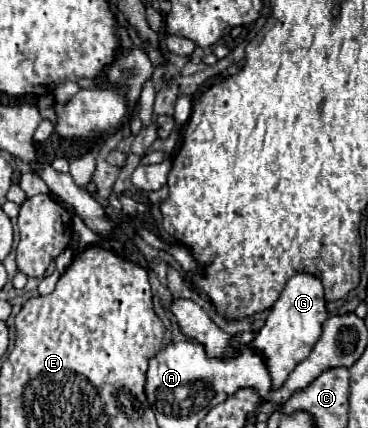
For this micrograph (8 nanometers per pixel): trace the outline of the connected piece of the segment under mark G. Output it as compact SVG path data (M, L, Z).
M300 273L288 279L286 287L282 289L278 301L270 309L270 315L264 323L264 327L254 335L250 341L250 349L254 349L258 355L264 357L266 369L272 377L272 389L280 389L290 375L290 371L308 357L312 351L316 339L322 331L322 321L326 321L326 301L324 301L324 289L320 279L308 273Z

